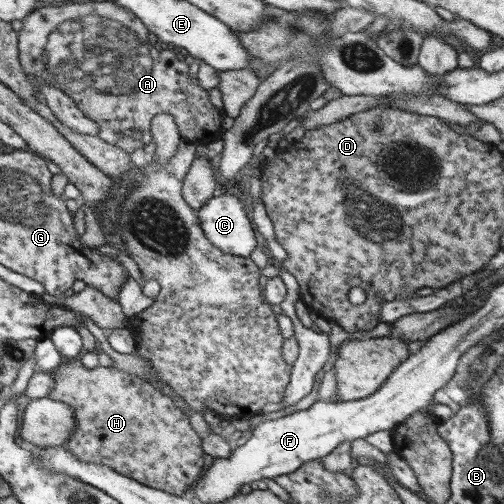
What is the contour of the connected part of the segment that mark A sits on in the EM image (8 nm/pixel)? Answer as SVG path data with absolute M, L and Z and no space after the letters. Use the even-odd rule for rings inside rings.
M111 1L104 2L89 2L84 4L83 6L78 6L77 4L63 4L63 6L51 5L49 7L41 7L31 11L30 14L24 17L21 22L21 30L16 32L16 47L18 50L18 58L19 58L19 66L21 66L21 70L23 70L23 74L25 74L25 78L29 80L29 84L32 87L32 94L35 97L41 97L40 93L40 85L39 82L43 80L45 83L49 84L49 86L53 86L57 88L59 91L63 92L66 96L72 99L72 102L76 105L76 108L81 109L84 112L86 117L93 120L94 123L97 123L97 127L99 127L99 132L97 132L97 136L117 147L123 149L126 153L131 154L131 152L135 152L137 148L142 148L144 144L149 144L152 140L152 136L149 132L150 130L150 117L154 114L159 114L161 112L167 112L167 114L171 114L174 117L174 122L177 126L178 134L181 136L182 140L185 142L189 142L189 144L207 144L208 142L213 142L213 140L217 140L221 138L221 132L223 132L223 128L221 127L221 115L223 110L217 109L211 105L209 101L209 94L207 90L203 90L203 88L199 87L197 83L197 79L190 78L189 72L187 71L188 65L186 65L182 58L180 57L180 53L176 50L156 50L147 39L149 38L149 32L147 28L141 23L141 20L138 20L131 11L125 10L125 7L117 7L117 4L114 4ZM137 129L141 131L141 140L133 140L131 138L131 132L129 130ZM122 132L123 137L117 140L117 133Z

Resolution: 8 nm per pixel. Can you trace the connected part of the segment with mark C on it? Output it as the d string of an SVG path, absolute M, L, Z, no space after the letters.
M229 192L220 196L212 196L196 211L196 215L203 235L209 240L209 243L213 244L213 247L233 256L248 257L257 246L255 232L251 228L247 212L243 209L243 204L237 199L237 196L231 195Z

